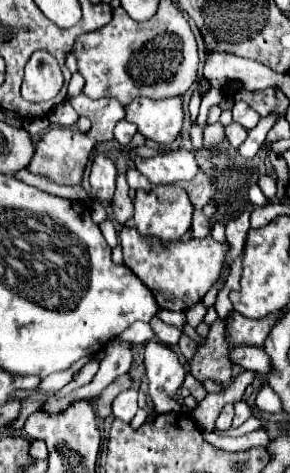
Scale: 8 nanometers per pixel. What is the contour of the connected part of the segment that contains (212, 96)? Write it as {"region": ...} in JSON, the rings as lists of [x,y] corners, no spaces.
{"region":[[[211,88],[211,90],[204,96],[201,101],[199,115],[193,122],[193,125],[204,126],[207,122],[207,116],[210,106],[219,105],[223,100],[223,97],[224,94],[222,96],[221,89]]]}

